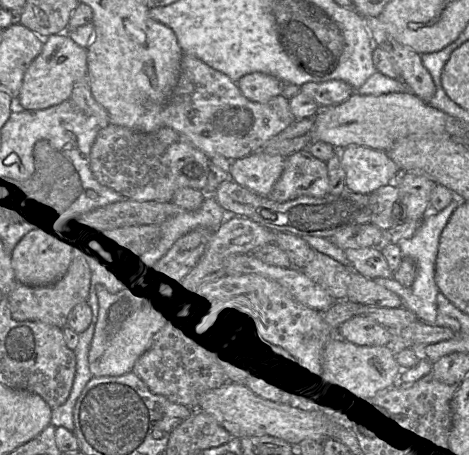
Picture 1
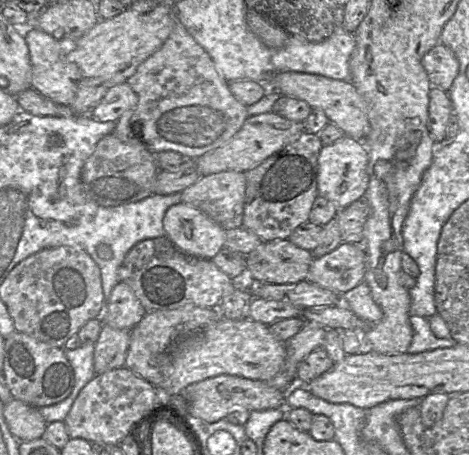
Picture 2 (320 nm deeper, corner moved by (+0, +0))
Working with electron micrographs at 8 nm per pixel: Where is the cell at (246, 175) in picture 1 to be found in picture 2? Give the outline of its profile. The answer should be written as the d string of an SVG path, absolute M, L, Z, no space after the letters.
M224 171L200 177L181 192L181 201L201 210L227 230L242 226L245 192L245 173Z

